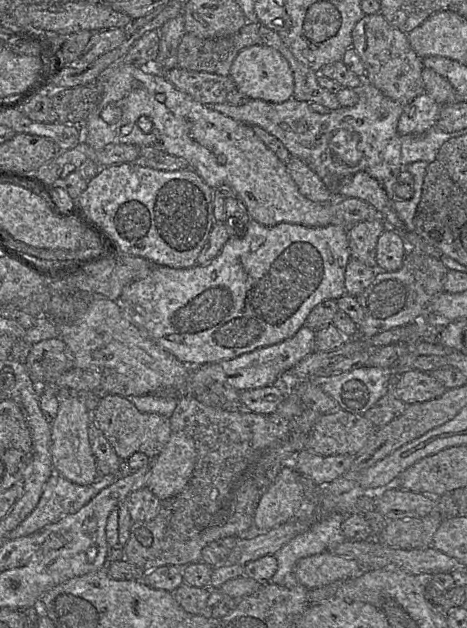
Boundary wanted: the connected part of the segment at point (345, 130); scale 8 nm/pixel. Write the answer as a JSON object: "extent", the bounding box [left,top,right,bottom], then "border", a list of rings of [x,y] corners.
{"extent":[205,80,403,199],"border":[[[366,80],[357,89],[357,93],[358,101],[354,106],[339,107],[326,114],[319,114],[311,110],[309,103],[294,98],[282,103],[251,99],[248,103],[240,106],[227,103],[205,104],[205,106],[233,120],[250,126],[259,126],[276,137],[291,156],[303,161],[333,194],[336,194],[336,188],[344,178],[363,171],[379,183],[389,198],[394,199],[394,188],[398,183],[398,175],[403,169],[401,164],[401,138],[397,130],[398,120],[403,112],[403,104],[386,97]]]}

